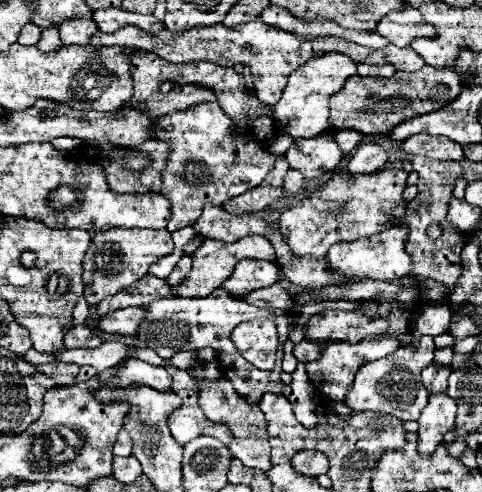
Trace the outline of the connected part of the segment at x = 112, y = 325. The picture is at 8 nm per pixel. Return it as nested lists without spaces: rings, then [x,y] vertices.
[[[144,308],[118,310],[118,312],[102,316],[96,324],[96,330],[106,332],[106,334],[116,334],[116,336],[132,336],[142,316],[144,316]]]

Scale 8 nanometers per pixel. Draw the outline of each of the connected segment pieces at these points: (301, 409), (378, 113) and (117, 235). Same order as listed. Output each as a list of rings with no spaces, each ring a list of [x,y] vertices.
[[[298,364],[296,372],[292,374],[292,382],[284,386],[282,396],[290,400],[294,408],[294,416],[304,428],[318,426],[316,410],[320,406],[320,394],[316,388],[312,388],[312,382],[308,382],[304,364]]]
[[[422,66],[420,70],[416,70],[412,74],[410,72],[396,72],[392,78],[352,76],[344,84],[344,88],[330,98],[330,128],[334,128],[334,130],[352,128],[352,130],[364,132],[366,136],[380,136],[380,134],[386,134],[388,130],[392,130],[392,126],[404,122],[406,118],[414,118],[414,116],[428,114],[428,112],[444,108],[448,102],[458,98],[460,92],[462,92],[462,82],[454,74],[454,70],[448,70],[448,68],[438,70],[432,66]]]
[[[106,228],[92,236],[88,254],[84,256],[84,298],[88,304],[96,304],[140,280],[152,262],[174,250],[174,242],[168,230],[136,230],[136,228]]]

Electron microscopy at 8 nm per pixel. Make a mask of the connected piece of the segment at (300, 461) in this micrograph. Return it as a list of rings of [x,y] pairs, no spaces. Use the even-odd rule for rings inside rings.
[[[302,450],[292,458],[292,468],[306,476],[320,476],[328,472],[328,458],[318,450]]]

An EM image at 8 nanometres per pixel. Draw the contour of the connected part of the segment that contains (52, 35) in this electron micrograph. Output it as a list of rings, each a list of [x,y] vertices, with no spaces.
[[[52,26],[48,30],[42,30],[42,38],[40,42],[36,44],[40,50],[44,52],[52,52],[52,50],[58,50],[62,46],[60,42],[60,36],[58,36],[58,26]]]

